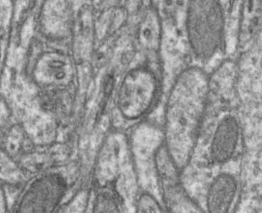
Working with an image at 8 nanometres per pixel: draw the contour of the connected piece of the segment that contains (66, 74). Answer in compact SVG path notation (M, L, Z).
M46 51L37 60L32 78L40 87L67 88L71 84L75 84L74 62L70 55Z

